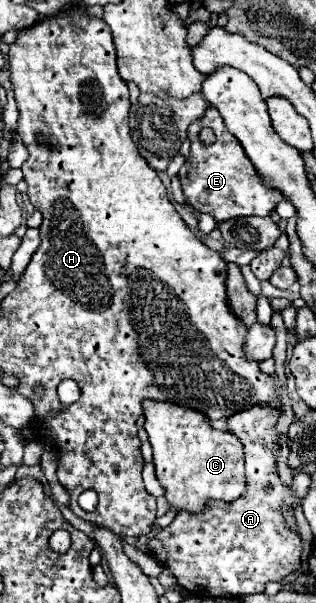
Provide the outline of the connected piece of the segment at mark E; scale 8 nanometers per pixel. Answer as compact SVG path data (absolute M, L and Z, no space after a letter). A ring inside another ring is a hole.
M208 108L208 112L190 124L188 138L192 142L190 156L186 164L180 168L178 178L188 202L204 214L214 216L216 220L228 220L238 216L270 216L276 210L276 204L284 200L282 192L264 184L262 176L252 168L242 144L226 130L222 116L216 108ZM208 126L216 134L216 142L210 148L204 148L198 140L198 132Z

